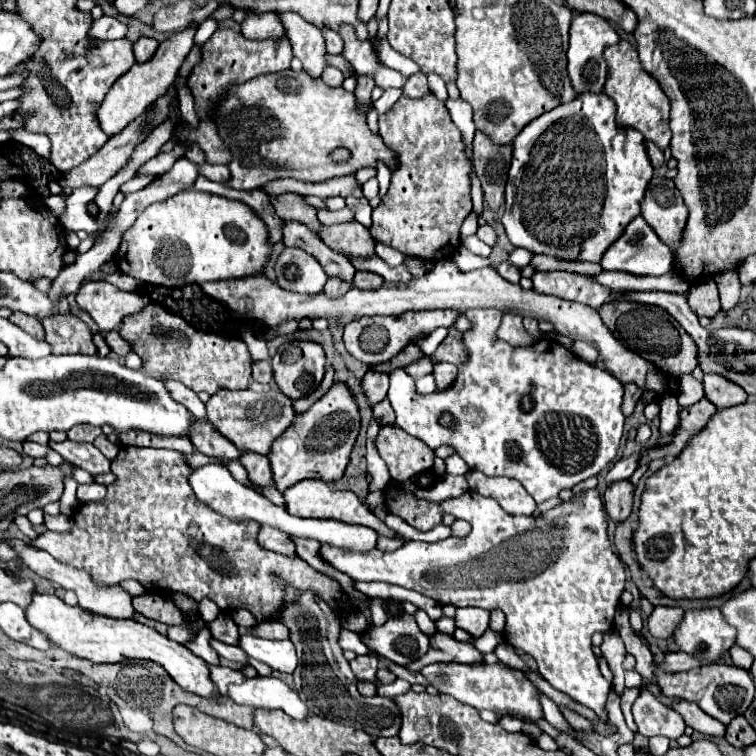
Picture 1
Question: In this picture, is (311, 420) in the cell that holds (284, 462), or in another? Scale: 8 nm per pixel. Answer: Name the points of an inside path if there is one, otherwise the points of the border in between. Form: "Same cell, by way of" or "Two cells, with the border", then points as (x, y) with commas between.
Same cell, by way of (298, 457), (302, 438)

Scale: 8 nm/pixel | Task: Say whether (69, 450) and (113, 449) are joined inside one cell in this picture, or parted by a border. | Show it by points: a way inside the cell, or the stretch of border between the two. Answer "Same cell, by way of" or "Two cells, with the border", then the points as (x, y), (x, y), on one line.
Two cells, with the border (93, 443), (111, 461)

